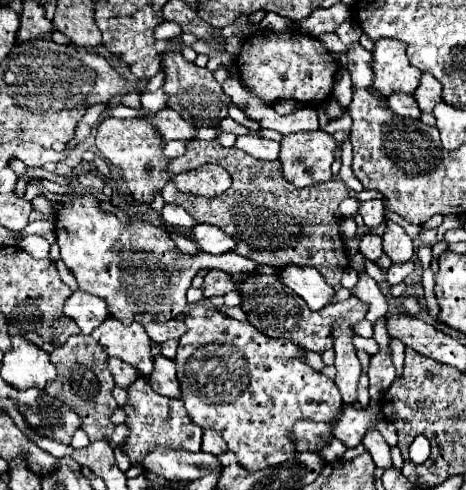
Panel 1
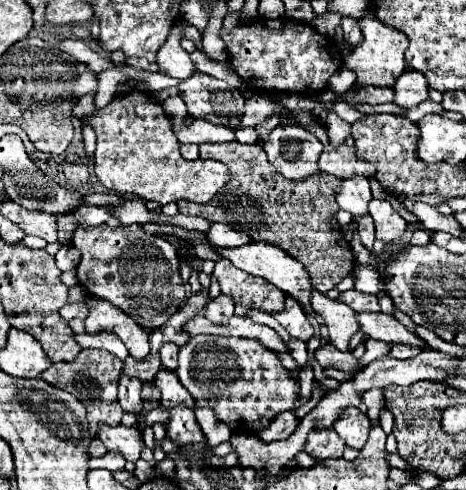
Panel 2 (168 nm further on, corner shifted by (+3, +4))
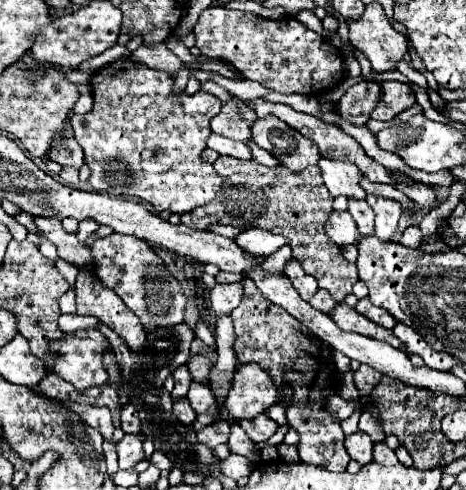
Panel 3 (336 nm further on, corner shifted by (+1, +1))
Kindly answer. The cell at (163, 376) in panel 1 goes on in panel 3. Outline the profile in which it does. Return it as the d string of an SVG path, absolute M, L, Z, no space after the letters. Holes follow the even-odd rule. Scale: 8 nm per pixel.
M180 399L178 403L174 403L174 415L180 419L180 423L184 423L186 427L192 427L192 423L196 421L196 413L190 407L190 403L186 403L184 399Z

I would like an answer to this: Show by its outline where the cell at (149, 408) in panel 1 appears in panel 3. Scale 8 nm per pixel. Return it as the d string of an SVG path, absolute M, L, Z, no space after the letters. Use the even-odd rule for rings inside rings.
M220 419L220 421L204 427L202 431L198 431L198 441L208 445L210 449L214 449L220 443L228 443L228 437L230 437L230 423L224 419Z

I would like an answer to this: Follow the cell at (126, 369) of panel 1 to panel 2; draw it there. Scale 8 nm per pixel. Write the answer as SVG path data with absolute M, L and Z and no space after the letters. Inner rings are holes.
M126 374L120 376L118 382L118 402L126 412L138 414L142 410L142 396L140 396L142 382L138 378L130 378Z

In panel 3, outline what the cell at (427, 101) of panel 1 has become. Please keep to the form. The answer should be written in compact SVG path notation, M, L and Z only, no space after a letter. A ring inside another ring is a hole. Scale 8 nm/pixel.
M384 81L384 83L380 83L380 89L382 89L380 101L374 107L374 111L370 113L370 119L390 121L392 117L396 117L398 113L402 113L404 109L408 109L416 103L412 89L400 81Z

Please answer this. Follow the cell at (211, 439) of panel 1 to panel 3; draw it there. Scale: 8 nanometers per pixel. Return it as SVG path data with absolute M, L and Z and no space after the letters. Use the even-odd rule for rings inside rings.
M192 381L186 399L190 401L190 405L192 405L192 409L194 409L196 413L218 413L218 411L216 411L214 393L212 393L212 389L210 389L206 383L196 383L196 381Z

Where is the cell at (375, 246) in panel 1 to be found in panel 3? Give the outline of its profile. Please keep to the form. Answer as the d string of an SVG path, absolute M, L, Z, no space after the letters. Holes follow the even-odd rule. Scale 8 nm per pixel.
M348 199L348 213L354 217L360 235L372 235L374 233L374 211L364 199Z

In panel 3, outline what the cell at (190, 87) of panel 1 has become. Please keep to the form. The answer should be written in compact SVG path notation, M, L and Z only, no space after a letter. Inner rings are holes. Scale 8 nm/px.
M230 99L222 103L222 111L212 119L212 133L236 139L236 141L250 141L252 139L252 123L256 113L246 107L240 99Z

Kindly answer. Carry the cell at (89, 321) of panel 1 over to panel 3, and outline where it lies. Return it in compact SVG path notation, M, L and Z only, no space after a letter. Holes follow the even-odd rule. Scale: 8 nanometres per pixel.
M60 315L60 329L64 333L74 333L84 327L94 327L96 319L92 317L80 317L80 315Z

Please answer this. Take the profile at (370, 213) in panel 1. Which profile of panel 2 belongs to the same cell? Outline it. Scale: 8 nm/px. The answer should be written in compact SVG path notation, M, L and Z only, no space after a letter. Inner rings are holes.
M352 176L342 180L340 192L336 194L338 206L350 212L352 216L366 216L370 200L372 200L372 192L370 192L368 178L364 176Z

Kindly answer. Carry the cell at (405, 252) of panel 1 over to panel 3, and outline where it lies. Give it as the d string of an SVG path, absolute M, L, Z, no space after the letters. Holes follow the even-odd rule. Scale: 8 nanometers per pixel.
M366 195L366 201L372 207L372 211L376 213L374 235L380 237L382 241L388 241L398 227L398 219L402 215L402 205L394 199L384 199L384 197L376 197L376 195Z

